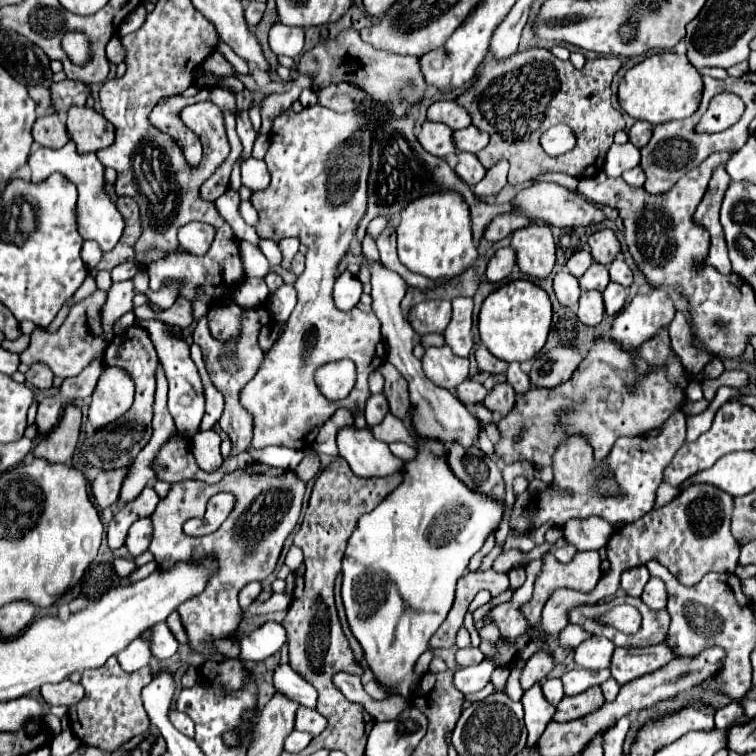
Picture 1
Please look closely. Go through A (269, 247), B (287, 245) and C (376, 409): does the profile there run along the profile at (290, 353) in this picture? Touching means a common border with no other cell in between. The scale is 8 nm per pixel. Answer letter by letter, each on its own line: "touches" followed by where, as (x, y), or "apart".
A: touches (269, 238)
B: touches (297, 239)
C: touches (366, 401)

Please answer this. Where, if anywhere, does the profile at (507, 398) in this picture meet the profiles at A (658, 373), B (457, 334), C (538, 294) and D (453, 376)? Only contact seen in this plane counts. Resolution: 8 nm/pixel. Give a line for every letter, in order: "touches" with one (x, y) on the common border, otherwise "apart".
A: touches (513, 406)
B: apart
C: apart
D: apart

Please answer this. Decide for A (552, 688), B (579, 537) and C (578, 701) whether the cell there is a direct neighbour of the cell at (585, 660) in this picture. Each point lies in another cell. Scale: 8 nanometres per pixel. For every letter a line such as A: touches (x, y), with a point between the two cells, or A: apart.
A: apart
B: apart
C: apart

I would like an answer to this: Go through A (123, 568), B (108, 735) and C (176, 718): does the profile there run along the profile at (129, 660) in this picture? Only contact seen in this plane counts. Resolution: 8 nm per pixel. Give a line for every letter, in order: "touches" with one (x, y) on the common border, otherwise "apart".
A: apart
B: touches (124, 669)
C: apart

